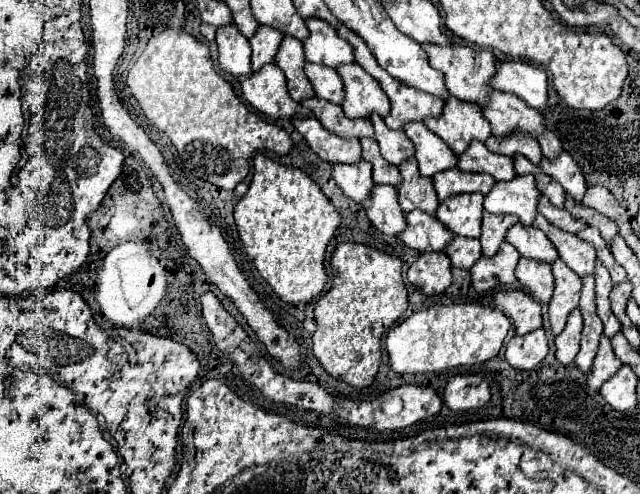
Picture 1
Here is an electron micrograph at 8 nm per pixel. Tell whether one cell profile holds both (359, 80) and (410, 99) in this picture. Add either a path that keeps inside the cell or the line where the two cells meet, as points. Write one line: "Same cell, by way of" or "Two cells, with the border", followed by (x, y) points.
Two cells, with the border (354, 62), (358, 63), (360, 67), (363, 67), (374, 77), (380, 84), (382, 91), (386, 93), (389, 99), (390, 112), (384, 118)

